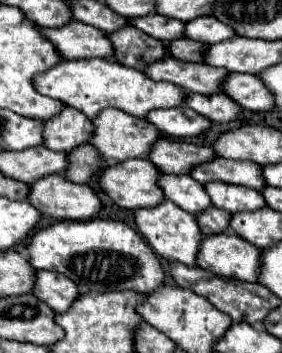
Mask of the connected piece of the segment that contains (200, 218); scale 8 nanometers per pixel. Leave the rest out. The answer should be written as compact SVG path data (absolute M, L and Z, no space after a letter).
M207 208L203 212L199 212L197 216L197 224L201 228L201 232L205 236L211 236L211 234L219 234L219 232L225 232L227 230L227 220L231 218L229 212L223 212L221 208Z

